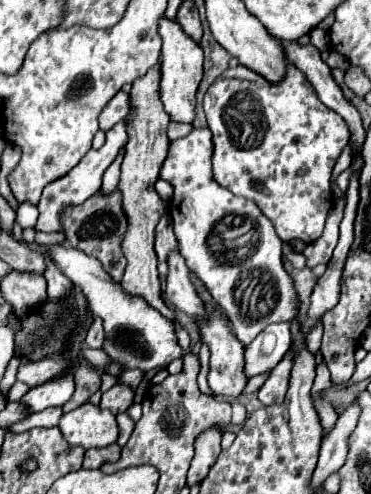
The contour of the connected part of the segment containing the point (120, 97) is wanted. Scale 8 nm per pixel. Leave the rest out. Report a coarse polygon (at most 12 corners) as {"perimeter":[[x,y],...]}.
{"perimeter":[[120,92],[98,116],[102,132],[112,130],[128,114],[128,96]]}

